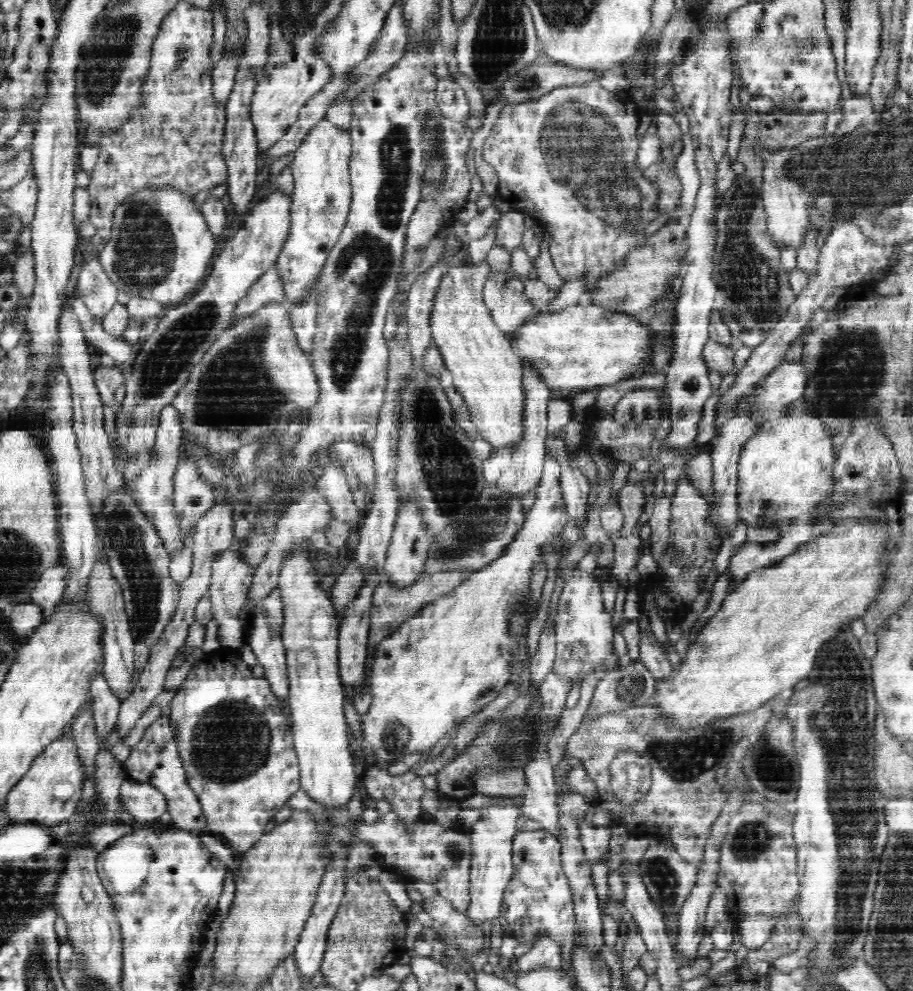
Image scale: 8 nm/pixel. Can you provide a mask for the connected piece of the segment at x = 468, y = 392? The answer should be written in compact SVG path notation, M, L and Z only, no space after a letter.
M484 260L472 267L469 263L464 267L452 267L443 278L438 288L436 304L431 318L431 335L440 347L443 354L444 365L454 379L453 386L463 396L471 414L471 420L476 425L480 436L492 446L492 454L518 451L526 440L526 386L525 369L516 354L508 337L499 330L499 325L492 320L492 316L483 300L484 282L487 280L491 268Z

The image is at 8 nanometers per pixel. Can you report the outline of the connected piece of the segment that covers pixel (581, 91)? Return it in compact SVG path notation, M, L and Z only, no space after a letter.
M593 72L592 80L584 80L582 84L574 84L574 86L560 85L558 88L552 88L550 92L544 93L538 100L527 102L525 106L504 106L490 130L490 136L484 140L481 146L482 158L494 168L498 175L498 199L506 202L510 209L522 211L526 215L530 215L534 221L542 226L542 229L549 231L553 237L550 242L550 253L554 262L554 267L558 271L558 275L564 281L573 280L580 274L588 275L588 283L592 283L606 272L606 269L612 269L616 261L620 261L634 246L638 245L645 239L644 230L652 221L653 202L656 201L656 183L652 182L641 175L634 165L636 158L636 150L638 150L639 140L636 137L638 126L643 122L643 115L638 110L631 99L618 94L608 92L602 84L600 84L600 72Z

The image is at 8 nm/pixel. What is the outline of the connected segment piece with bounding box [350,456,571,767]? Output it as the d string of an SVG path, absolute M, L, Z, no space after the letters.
M547 456L546 462L544 463L543 473L541 476L541 481L539 485L535 488L536 499L535 502L529 511L529 514L525 516L525 521L521 531L517 534L517 537L511 542L511 545L504 551L504 554L499 558L487 564L485 567L482 567L479 571L476 571L474 575L470 575L459 587L456 587L452 592L449 592L446 596L438 597L436 600L429 602L427 605L424 605L424 608L419 609L419 611L411 617L408 617L408 620L401 621L397 628L393 630L392 633L389 633L388 636L384 637L384 640L380 640L376 645L370 647L369 653L372 654L372 662L370 662L370 670L368 670L368 677L366 677L366 688L369 690L372 696L372 704L366 714L360 716L360 732L362 732L362 742L364 744L358 744L355 737L351 737L351 749L352 752L356 750L362 750L362 746L366 746L370 750L372 756L368 758L374 758L375 762L373 764L367 763L369 766L386 766L388 764L388 752L384 752L384 728L398 720L400 724L408 726L410 728L410 734L412 734L412 740L404 746L402 752L392 752L392 754L398 754L398 756L404 757L408 754L422 753L423 751L428 751L435 746L435 744L442 740L446 734L451 734L454 729L460 725L465 718L469 715L475 714L478 711L484 709L492 700L494 700L498 694L500 694L500 689L506 685L508 682L508 668L510 668L510 650L512 650L512 637L506 633L506 624L508 624L508 618L512 616L512 608L518 600L518 596L522 592L531 592L529 588L530 583L530 572L533 567L533 563L537 559L542 559L539 545L543 543L551 543L554 538L558 538L559 533L563 530L566 522L571 519L568 515L568 510L566 509L566 503L563 499L563 492L561 489L561 468L560 463L556 459Z

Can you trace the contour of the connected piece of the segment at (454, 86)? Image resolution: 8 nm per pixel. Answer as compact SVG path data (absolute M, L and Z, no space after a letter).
M452 77L436 79L435 101L442 115L452 120L465 120L470 112L470 102L466 92Z

